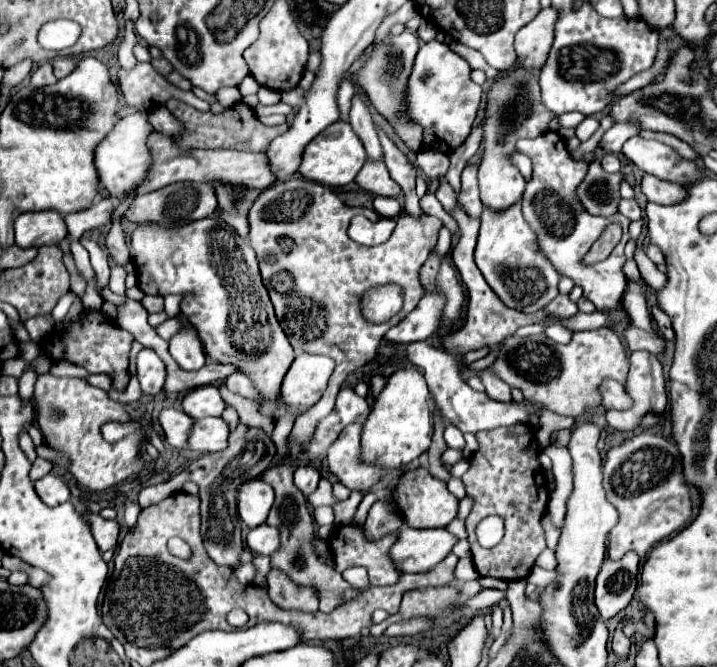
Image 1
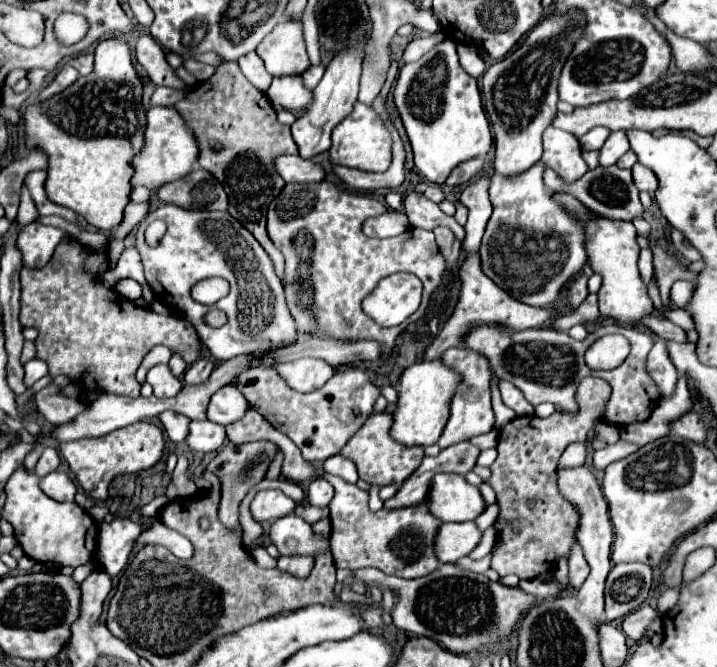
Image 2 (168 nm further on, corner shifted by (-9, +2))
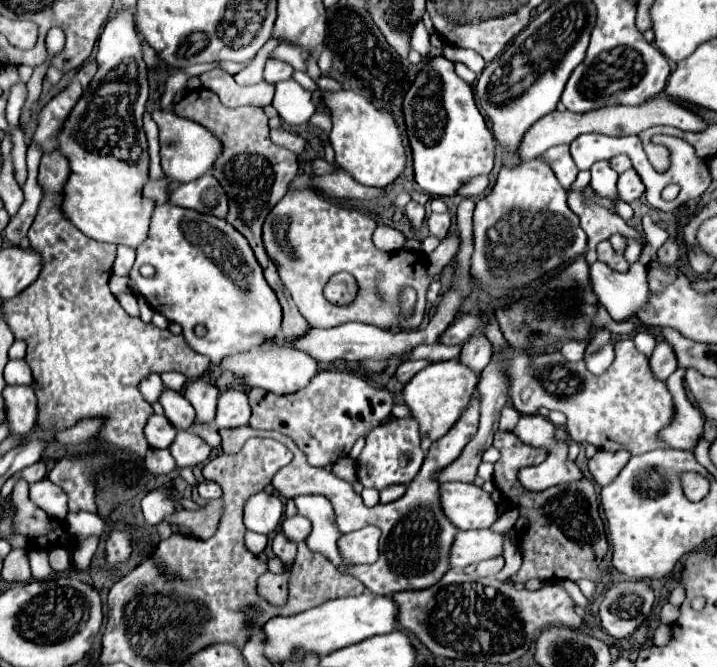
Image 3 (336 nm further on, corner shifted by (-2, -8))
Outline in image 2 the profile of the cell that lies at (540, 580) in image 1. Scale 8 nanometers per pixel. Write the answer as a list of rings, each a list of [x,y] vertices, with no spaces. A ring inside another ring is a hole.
[[[575,545],[569,557],[569,587],[579,589],[587,579],[587,575],[589,575],[589,565],[583,557],[583,549],[581,545]]]

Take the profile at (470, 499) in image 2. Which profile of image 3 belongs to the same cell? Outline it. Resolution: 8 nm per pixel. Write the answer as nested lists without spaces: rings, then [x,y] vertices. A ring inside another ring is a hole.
[[[442,483],[440,507],[458,529],[488,529],[496,521],[490,495],[472,483]]]

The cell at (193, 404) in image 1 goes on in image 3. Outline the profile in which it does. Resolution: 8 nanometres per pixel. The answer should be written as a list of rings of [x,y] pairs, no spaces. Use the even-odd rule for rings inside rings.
[[[228,389],[218,397],[218,409],[214,425],[218,429],[234,429],[248,425],[250,407],[244,389]]]

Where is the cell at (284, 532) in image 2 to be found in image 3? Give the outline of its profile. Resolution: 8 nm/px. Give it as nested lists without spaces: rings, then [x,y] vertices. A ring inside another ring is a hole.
[[[296,515],[296,517],[290,517],[290,519],[286,517],[282,521],[280,529],[286,535],[286,539],[292,541],[292,543],[300,543],[300,541],[304,541],[310,535],[310,523],[302,515]]]

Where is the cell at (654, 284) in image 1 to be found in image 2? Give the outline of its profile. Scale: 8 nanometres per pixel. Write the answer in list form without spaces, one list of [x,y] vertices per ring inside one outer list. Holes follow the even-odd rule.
[[[679,281],[679,283],[673,283],[671,287],[671,301],[677,305],[677,307],[687,307],[687,301],[691,299],[691,293],[693,293],[693,283],[689,281]]]

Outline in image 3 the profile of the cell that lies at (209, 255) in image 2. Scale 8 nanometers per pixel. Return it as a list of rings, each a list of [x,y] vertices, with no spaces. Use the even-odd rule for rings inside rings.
[[[170,203],[156,207],[150,219],[148,237],[136,249],[136,263],[130,271],[130,277],[136,283],[138,291],[146,297],[150,307],[162,313],[168,321],[180,323],[186,343],[196,353],[206,355],[212,361],[212,365],[222,365],[226,357],[232,357],[242,351],[250,351],[252,347],[258,347],[260,343],[264,345],[280,331],[282,307],[276,299],[276,293],[268,287],[262,275],[262,267],[258,265],[246,237],[240,235],[224,219],[202,215],[198,211],[176,207]],[[142,263],[150,263],[156,269],[156,273],[152,277],[142,277],[138,273]],[[198,323],[202,323],[208,329],[204,337],[194,335],[194,327]]]

